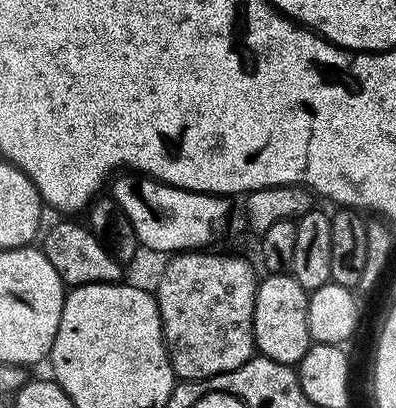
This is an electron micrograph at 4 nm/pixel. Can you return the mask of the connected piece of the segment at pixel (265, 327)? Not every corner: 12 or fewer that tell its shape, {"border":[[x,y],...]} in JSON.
{"border":[[290,274],[260,279],[258,355],[298,365],[313,343],[308,295]]}

